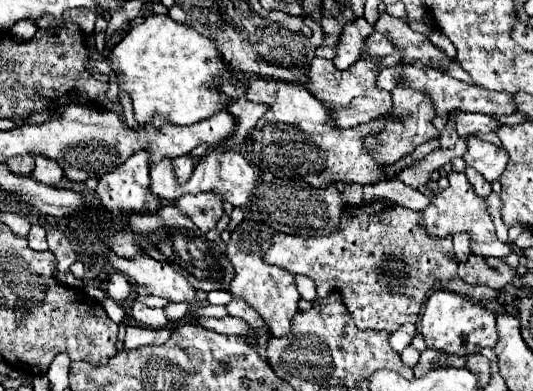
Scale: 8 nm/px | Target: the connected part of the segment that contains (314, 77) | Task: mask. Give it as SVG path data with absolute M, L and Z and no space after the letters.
M316 58L308 66L308 90L332 108L336 116L332 116L334 124L340 128L354 128L360 124L368 124L370 120L382 118L392 110L392 94L388 90L378 88L376 78L380 72L380 60L378 58L362 58L358 64L352 64L352 68L338 70L332 60Z

